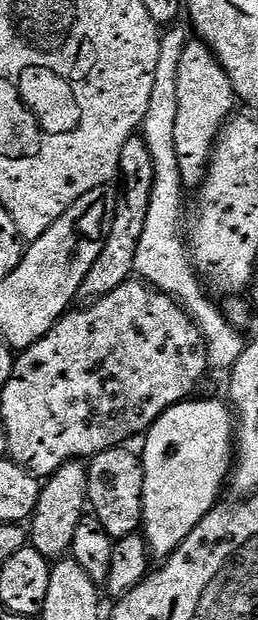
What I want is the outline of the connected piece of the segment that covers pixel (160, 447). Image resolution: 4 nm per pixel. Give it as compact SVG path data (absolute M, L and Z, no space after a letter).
M196 399L170 406L143 437L142 535L153 557L166 558L186 542L186 534L190 534L221 499L220 487L223 484L225 487L234 463L237 423L233 409L220 400Z

